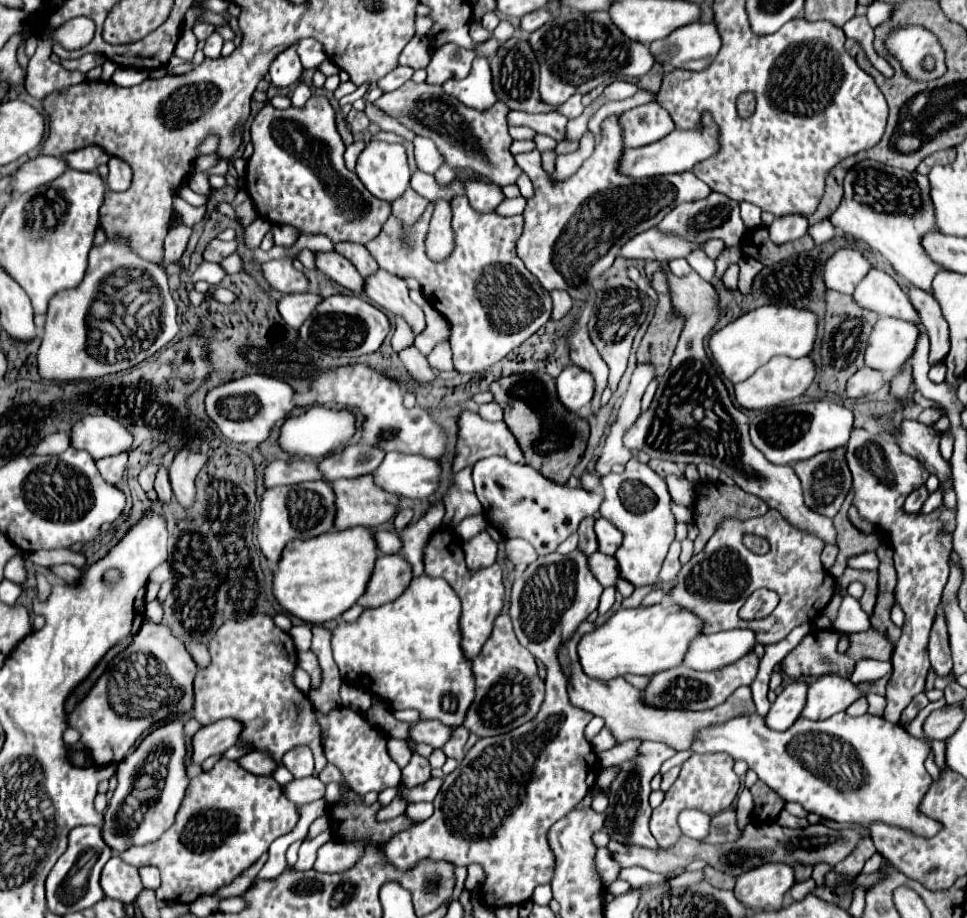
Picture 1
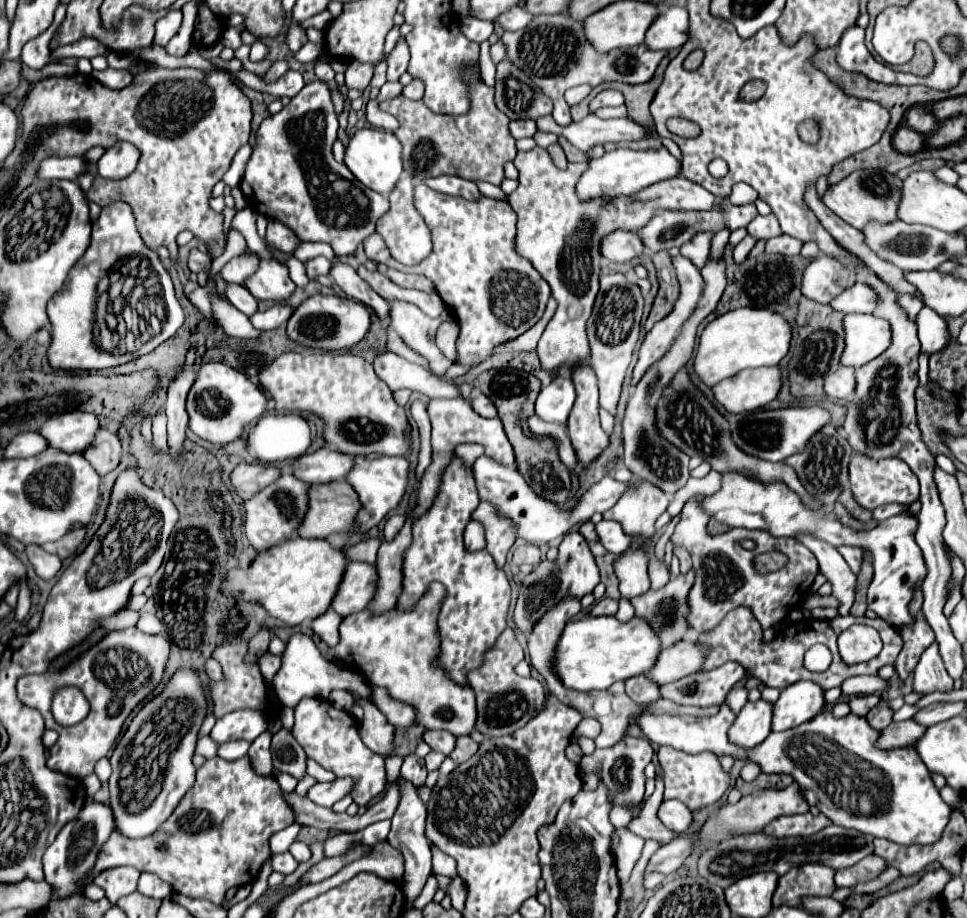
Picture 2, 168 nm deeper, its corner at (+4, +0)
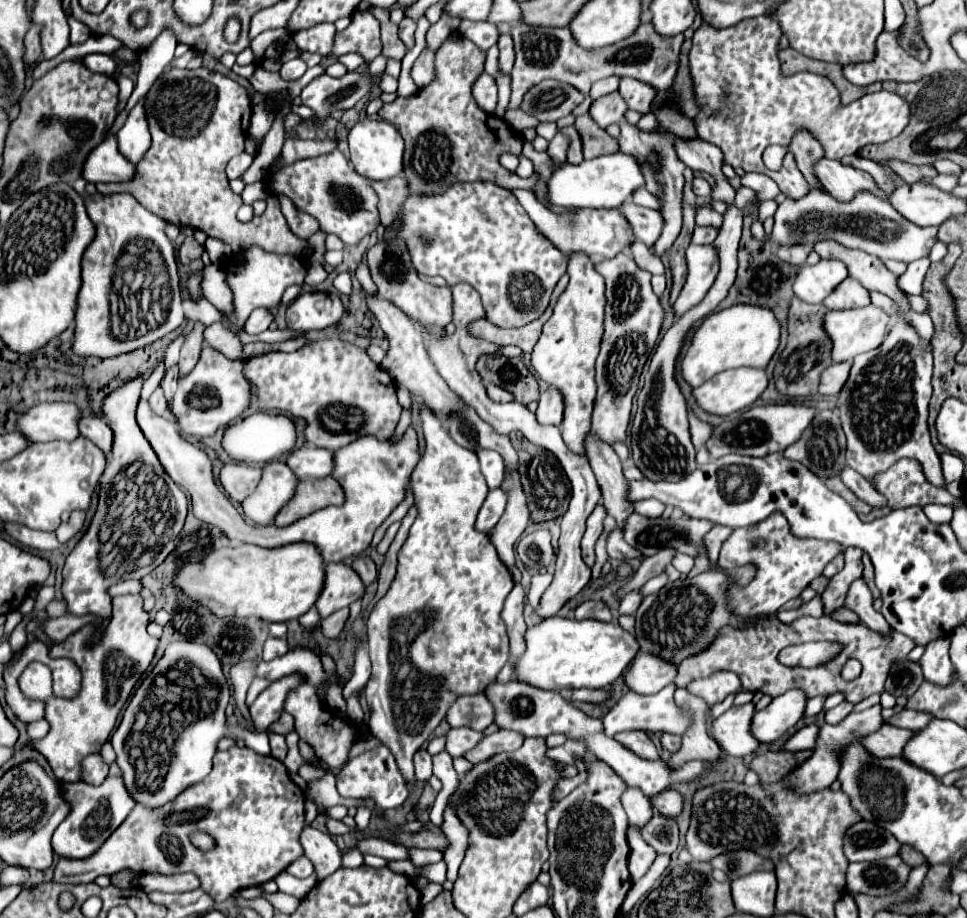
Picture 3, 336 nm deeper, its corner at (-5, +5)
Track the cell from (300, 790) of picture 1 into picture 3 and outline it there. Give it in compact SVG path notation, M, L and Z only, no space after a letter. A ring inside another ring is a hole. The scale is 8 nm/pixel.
M376 746L356 758L350 758L350 762L346 762L338 774L338 792L344 798L372 798L384 810L398 808L412 796L410 784L400 774L396 760L386 746Z

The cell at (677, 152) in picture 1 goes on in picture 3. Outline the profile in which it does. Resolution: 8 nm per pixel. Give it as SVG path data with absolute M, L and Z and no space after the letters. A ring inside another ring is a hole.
M616 152L584 160L578 166L566 162L556 168L546 182L546 200L550 206L564 208L618 208L622 202L630 200L632 192L640 186L644 186L644 176L638 170L636 158Z

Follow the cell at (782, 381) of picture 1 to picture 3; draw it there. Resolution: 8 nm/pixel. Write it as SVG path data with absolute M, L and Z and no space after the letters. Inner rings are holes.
M736 368L712 376L708 382L694 388L692 396L704 412L728 416L752 406L766 386L768 378L764 370Z

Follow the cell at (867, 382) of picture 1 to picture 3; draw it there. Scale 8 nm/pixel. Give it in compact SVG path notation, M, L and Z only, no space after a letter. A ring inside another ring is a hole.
M850 362L828 366L824 374L820 374L820 394L836 396L840 392L840 386L844 386L848 374L850 374Z

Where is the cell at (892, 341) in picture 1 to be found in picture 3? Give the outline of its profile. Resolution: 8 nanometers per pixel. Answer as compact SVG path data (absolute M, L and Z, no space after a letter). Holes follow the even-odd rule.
M864 306L858 310L838 310L824 314L824 332L832 342L832 362L850 362L854 356L874 350L888 334L888 316L878 306Z

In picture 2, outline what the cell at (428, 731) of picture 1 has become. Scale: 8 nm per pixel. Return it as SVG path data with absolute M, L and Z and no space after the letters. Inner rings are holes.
M427 729L423 733L423 741L433 749L433 751L439 751L443 755L449 755L455 747L455 735L451 735L449 731L431 731Z

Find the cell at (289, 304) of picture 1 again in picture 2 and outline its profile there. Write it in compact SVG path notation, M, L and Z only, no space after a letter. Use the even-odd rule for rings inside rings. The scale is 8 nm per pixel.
M281 303L281 305L273 305L265 311L257 311L251 315L251 323L255 329L259 331L267 331L267 329L277 329L281 325L287 323L289 315L293 315L293 307L287 305L287 303Z

